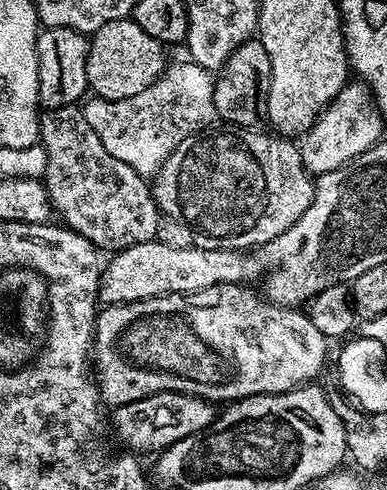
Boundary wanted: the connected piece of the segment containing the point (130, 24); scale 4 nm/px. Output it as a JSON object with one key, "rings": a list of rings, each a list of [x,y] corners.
{"rings":[[[133,17],[104,23],[99,30],[89,35],[88,41],[90,47],[86,85],[91,95],[106,98],[109,102],[144,92],[144,88],[151,86],[168,65],[163,43],[152,40],[152,36],[148,36],[148,32],[144,32],[144,28],[140,28]]]}

